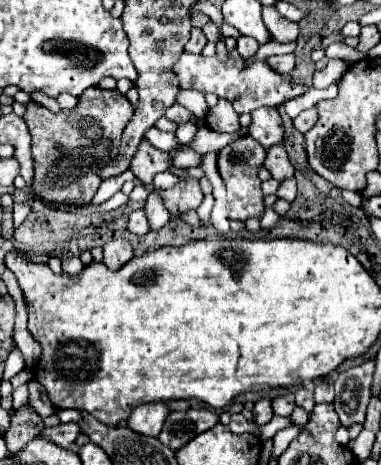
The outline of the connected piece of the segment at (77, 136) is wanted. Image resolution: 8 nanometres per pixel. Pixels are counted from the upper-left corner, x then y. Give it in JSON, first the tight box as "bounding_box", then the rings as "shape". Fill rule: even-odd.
{"bounding_box":[24,87,134,207],"shape":[[[88,87],[80,97],[74,109],[60,109],[58,113],[50,111],[48,107],[30,101],[26,105],[26,113],[24,113],[24,121],[30,129],[32,135],[32,155],[34,155],[34,181],[32,181],[32,191],[44,201],[44,203],[66,203],[66,205],[74,205],[74,207],[82,207],[88,205],[94,197],[94,193],[98,191],[100,185],[100,177],[94,173],[94,169],[90,165],[100,163],[100,161],[108,161],[114,159],[116,153],[120,149],[120,139],[122,139],[122,131],[126,127],[126,121],[132,117],[134,107],[132,103],[114,91],[104,91],[100,87]],[[64,179],[70,179],[68,185],[64,185]]]}

